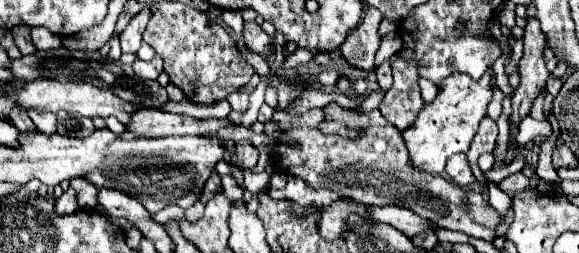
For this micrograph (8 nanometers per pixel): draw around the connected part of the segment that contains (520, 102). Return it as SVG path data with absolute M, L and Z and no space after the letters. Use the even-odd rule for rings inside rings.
M535 17L527 19L525 35L523 35L523 59L519 63L519 75L521 83L511 99L511 117L509 121L517 127L521 119L531 115L533 101L545 91L545 83L549 77L549 71L545 67L543 49L545 49L545 33L539 27L539 21Z

